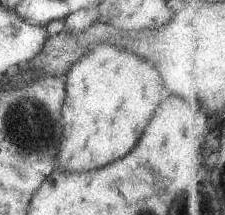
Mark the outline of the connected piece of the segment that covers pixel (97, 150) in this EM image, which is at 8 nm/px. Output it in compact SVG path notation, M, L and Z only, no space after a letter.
M94 44L66 70L65 96L60 108L63 130L54 169L90 171L101 168L135 146L163 88L159 74L149 60L137 58L119 46Z

